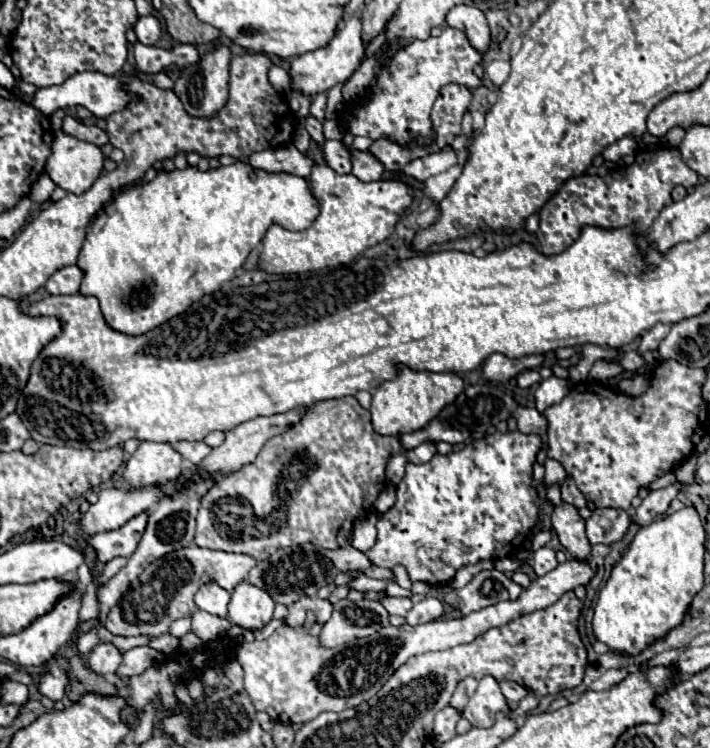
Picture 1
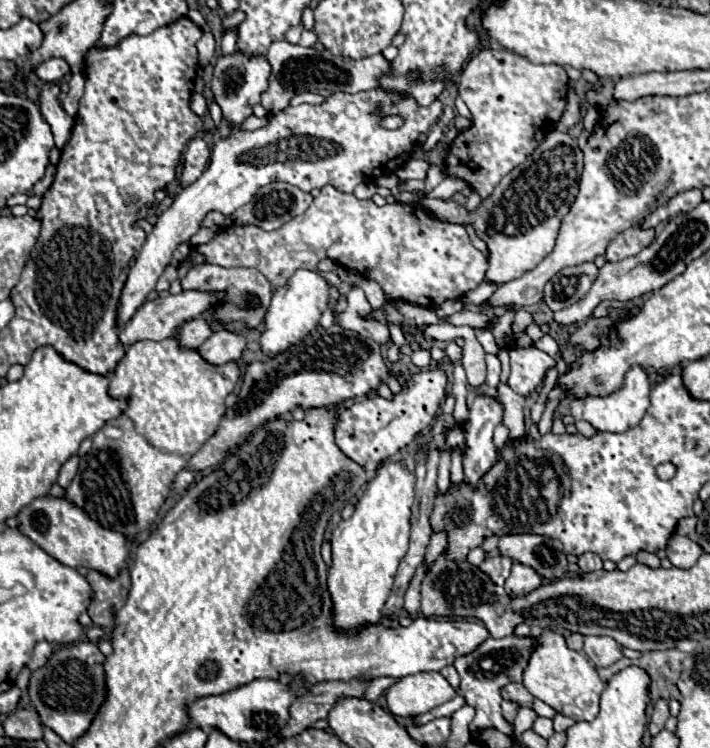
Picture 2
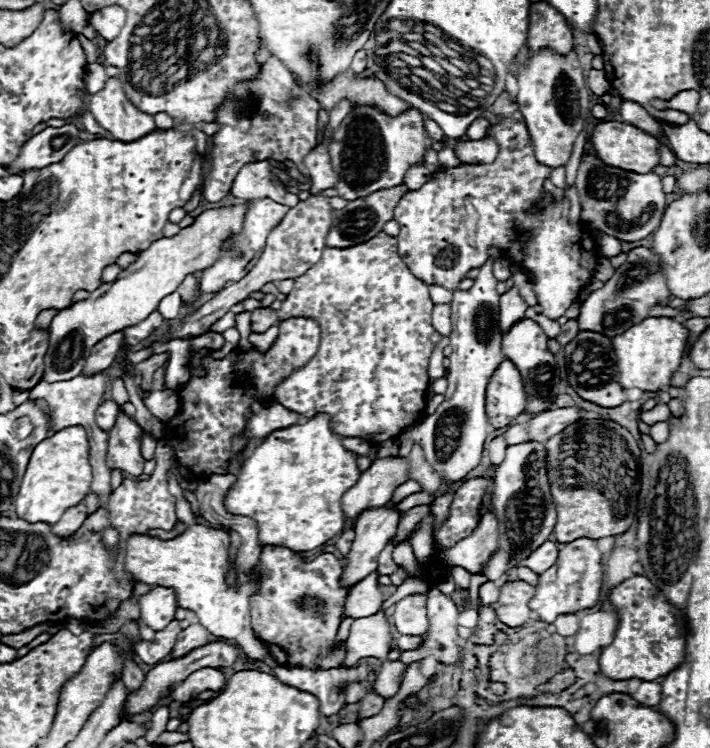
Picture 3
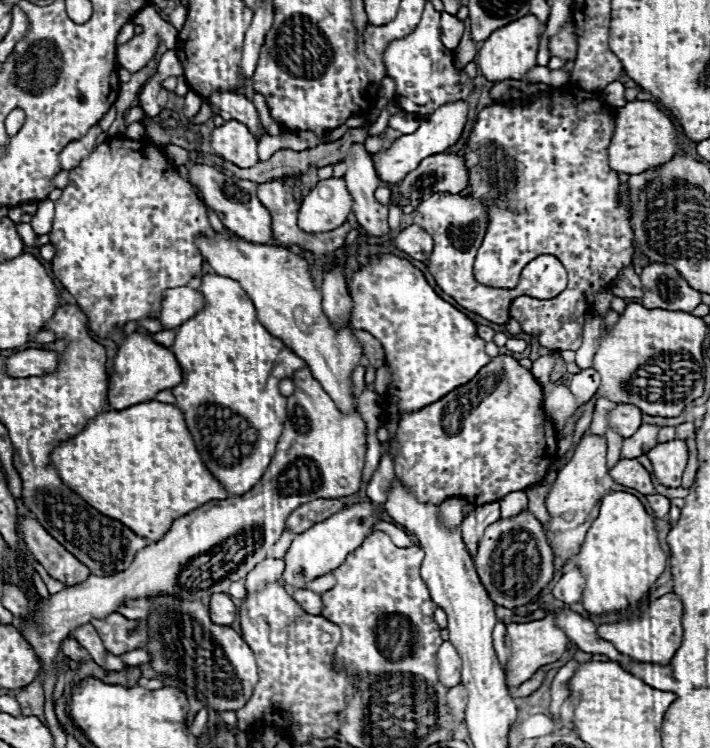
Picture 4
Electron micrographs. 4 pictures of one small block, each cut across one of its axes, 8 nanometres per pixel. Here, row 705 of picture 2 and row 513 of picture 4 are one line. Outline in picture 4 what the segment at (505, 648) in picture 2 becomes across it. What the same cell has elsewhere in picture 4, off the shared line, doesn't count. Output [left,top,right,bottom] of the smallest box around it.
[460,502,500,556]

